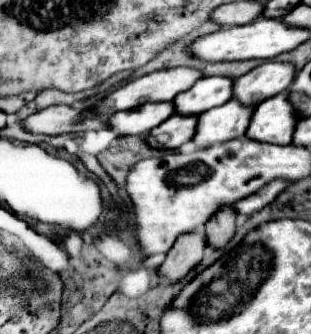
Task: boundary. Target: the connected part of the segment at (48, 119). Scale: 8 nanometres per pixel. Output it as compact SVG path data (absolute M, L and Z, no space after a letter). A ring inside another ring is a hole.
M51 105L23 119L21 125L27 133L35 133L35 135L61 135L83 129L105 129L105 119L87 119L81 125L73 123L73 119L79 117L81 117L81 109L69 105Z

